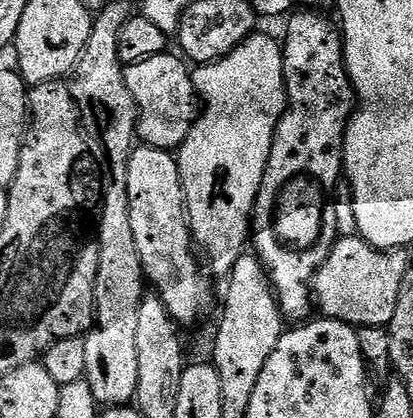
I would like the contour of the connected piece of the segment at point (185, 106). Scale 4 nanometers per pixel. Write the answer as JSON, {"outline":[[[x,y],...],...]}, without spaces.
{"outline":[[[164,53],[149,57],[149,61],[126,64],[125,81],[129,85],[129,93],[133,93],[135,98],[135,107],[139,110],[138,142],[162,151],[174,152],[183,146],[195,120],[201,114],[201,96],[195,89],[195,82],[191,80],[188,64],[178,54],[171,54]]]}

